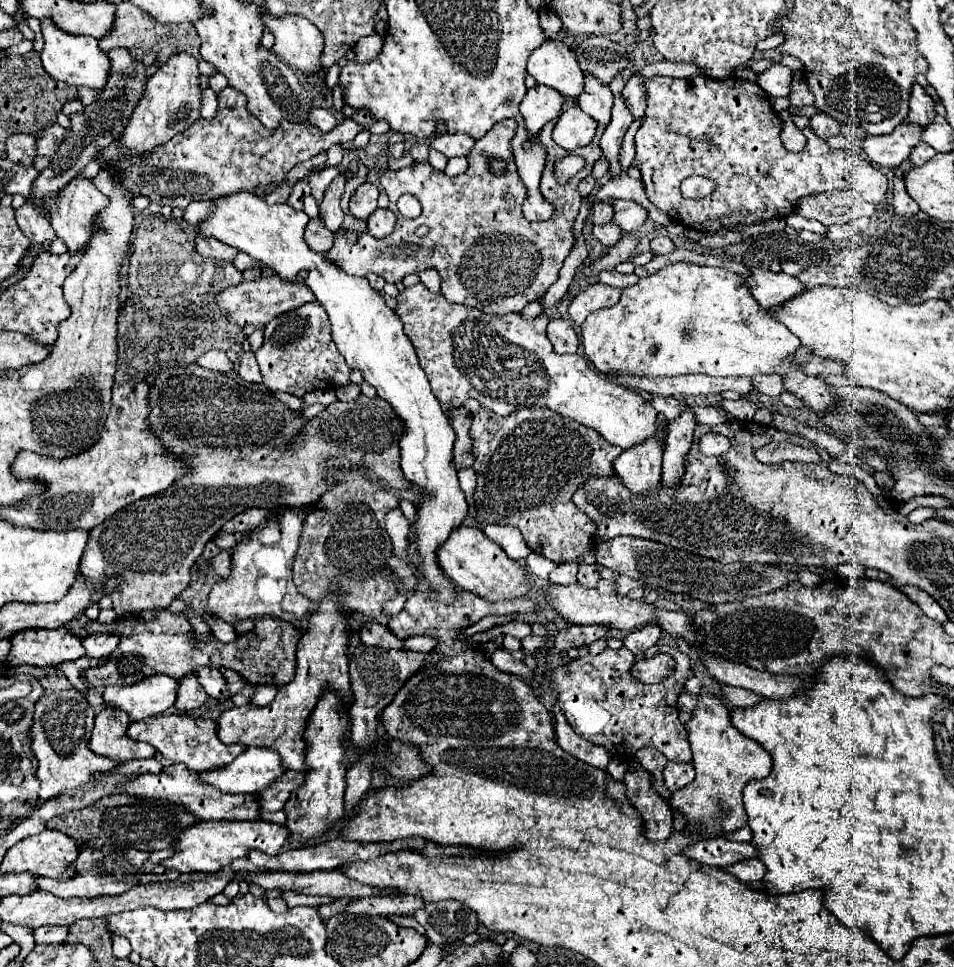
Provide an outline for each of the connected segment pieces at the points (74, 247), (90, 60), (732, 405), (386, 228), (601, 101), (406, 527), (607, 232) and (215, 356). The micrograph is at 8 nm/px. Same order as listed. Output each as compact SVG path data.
M74 178L66 188L64 194L58 198L58 212L50 216L50 224L54 226L56 234L62 238L62 242L66 244L70 254L78 254L82 250L86 250L94 230L96 230L96 222L94 218L98 216L100 210L104 210L108 206L108 196L104 196L88 178Z
M42 20L42 34L46 40L46 46L42 50L42 66L54 80L60 80L72 86L86 86L92 90L102 90L106 86L110 62L106 54L98 48L96 38L66 34L58 30L52 20Z
M742 396L740 400L724 400L722 402L722 408L726 410L726 412L730 412L736 420L752 420L752 416L756 414L756 410L758 410L758 406L756 406L756 402L750 402L750 398L746 398L746 396Z
M378 208L378 210L366 220L366 224L368 224L368 234L372 234L372 236L376 236L376 238L384 238L384 236L388 236L388 234L394 230L394 226L396 226L396 216L394 216L394 212L388 210L388 208Z
M586 74L584 92L578 100L578 106L588 116L592 116L598 122L598 126L608 126L610 110L612 110L612 92L608 86L596 82L594 78L590 78L590 74Z
M394 508L386 514L386 530L388 530L388 536L394 544L394 554L400 558L404 558L406 554L406 538L408 538L408 532L410 532L410 522L408 518L402 514L400 508Z
M602 224L602 226L594 226L592 228L592 234L594 234L594 238L602 244L602 246L606 246L606 248L610 248L610 246L614 246L618 240L620 240L620 236L622 236L622 232L620 232L620 228L616 226L616 224Z
M210 350L210 352L202 354L200 360L198 360L198 364L202 368L208 368L208 370L214 370L214 372L220 372L220 374L228 374L232 370L232 362L220 350Z

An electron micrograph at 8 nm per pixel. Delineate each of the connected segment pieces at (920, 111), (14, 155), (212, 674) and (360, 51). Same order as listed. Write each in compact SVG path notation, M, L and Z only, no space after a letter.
M914 84L910 94L910 112L906 116L906 122L914 122L920 126L928 126L934 120L934 100L924 92L922 86Z
M12 134L6 140L6 152L8 160L22 166L32 166L36 158L36 138L28 134Z
M198 666L194 670L200 686L204 686L206 694L212 696L212 698L228 698L228 692L226 692L226 680L224 676L220 674L218 668L208 668L208 666Z
M370 34L366 38L362 38L356 46L354 46L354 54L356 54L356 62L364 64L364 62L372 62L380 50L382 50L382 44L384 44L384 38L380 34Z

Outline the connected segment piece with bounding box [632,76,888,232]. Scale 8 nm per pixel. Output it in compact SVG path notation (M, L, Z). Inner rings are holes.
M654 76L646 80L646 94L648 94L648 108L646 108L644 124L636 132L636 156L632 166L640 170L650 202L662 212L666 212L672 222L682 224L686 228L694 228L702 232L718 232L728 226L738 226L738 224L750 226L770 218L786 218L796 210L800 198L820 192L832 192L832 190L854 190L866 202L880 204L888 190L888 180L878 166L874 166L860 154L856 156L856 152L830 148L826 140L818 138L812 132L810 126L802 130L804 136L808 138L808 146L804 148L804 152L800 154L788 152L780 142L782 120L776 114L776 110L772 110L767 94L754 82L734 76L720 82L704 76L692 76L692 78ZM688 176L706 176L714 180L716 184L714 192L704 198L694 198L694 200L684 198L680 194L680 182Z

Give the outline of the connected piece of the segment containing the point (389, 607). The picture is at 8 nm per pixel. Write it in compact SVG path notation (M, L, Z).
M398 594L396 598L384 602L382 608L384 608L386 614L398 614L398 612L404 608L404 602L406 602L406 596L404 596L404 594Z

